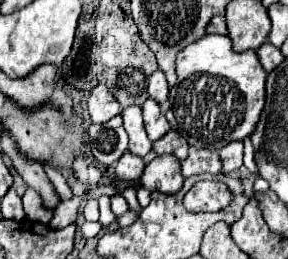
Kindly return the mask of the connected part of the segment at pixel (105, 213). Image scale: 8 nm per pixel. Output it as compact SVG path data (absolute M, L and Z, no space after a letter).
M102 195L102 197L98 199L98 203L100 203L100 217L98 223L102 225L102 229L106 229L116 218L110 207L110 197Z

